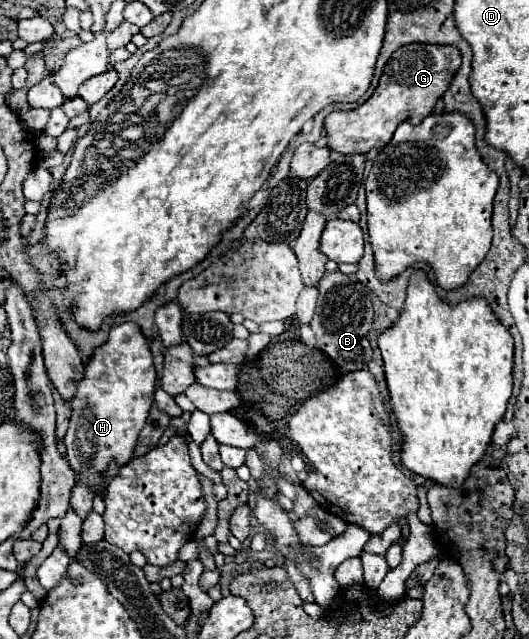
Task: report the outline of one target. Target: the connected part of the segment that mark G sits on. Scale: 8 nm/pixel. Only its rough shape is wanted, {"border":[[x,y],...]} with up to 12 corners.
{"border":[[408,44],[378,88],[324,130],[338,154],[384,148],[406,118],[432,112],[460,52]]}

